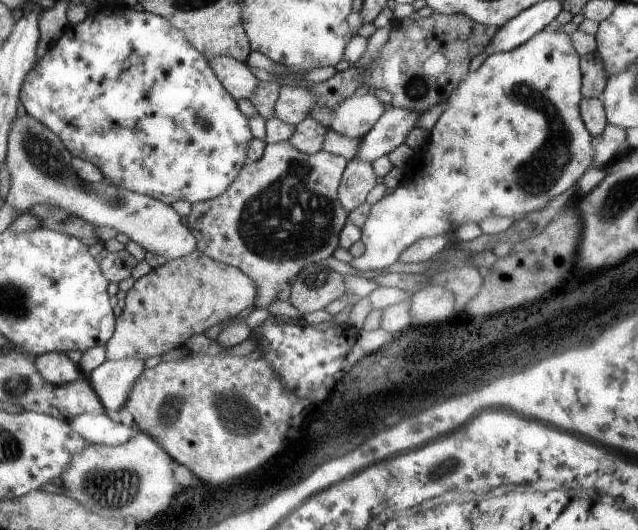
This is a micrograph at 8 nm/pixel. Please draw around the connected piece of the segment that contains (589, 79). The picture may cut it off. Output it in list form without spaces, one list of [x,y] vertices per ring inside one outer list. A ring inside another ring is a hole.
[[[597,51],[580,55],[579,68],[581,71],[581,94],[582,98],[598,98],[603,92],[607,76],[604,74],[602,60]]]

